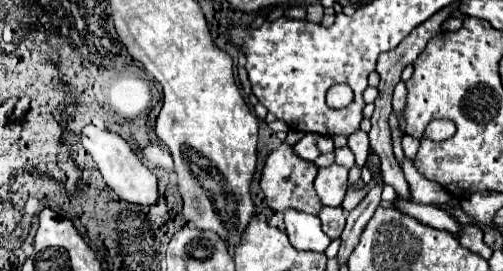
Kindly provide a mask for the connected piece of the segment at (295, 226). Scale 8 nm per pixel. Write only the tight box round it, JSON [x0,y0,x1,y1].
[283,210,331,252]

